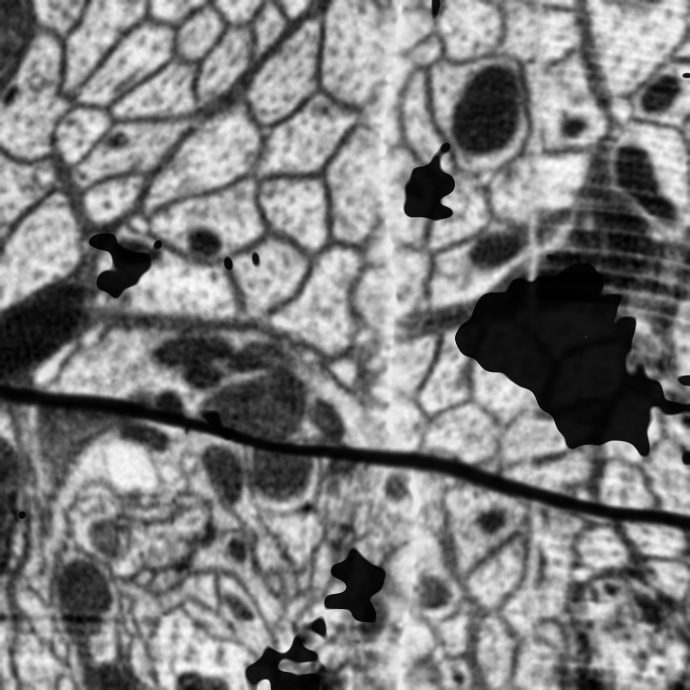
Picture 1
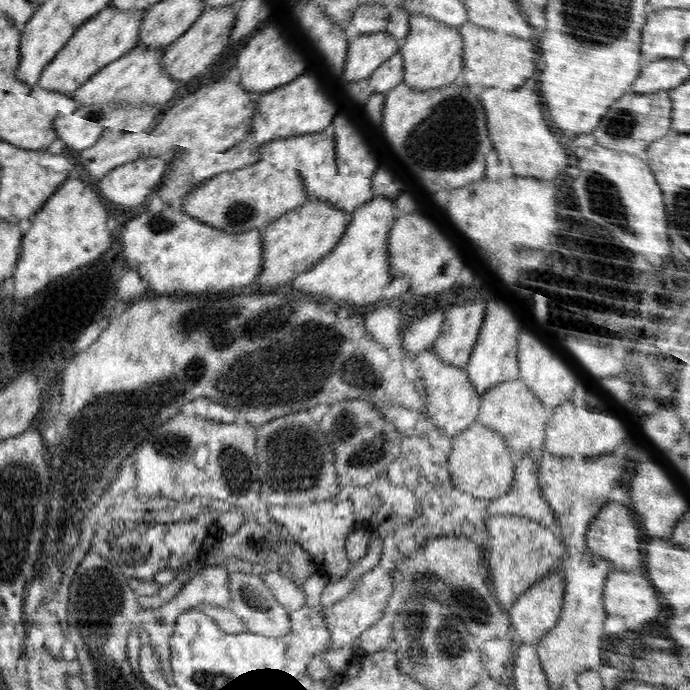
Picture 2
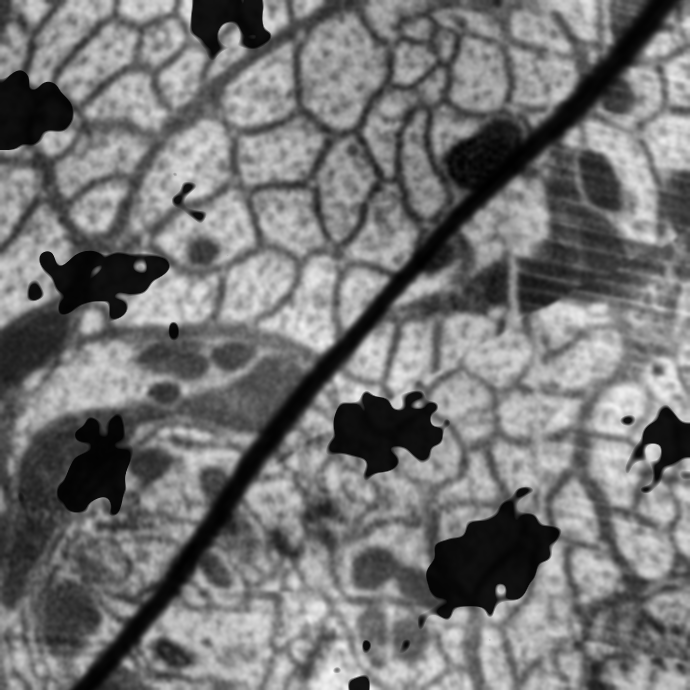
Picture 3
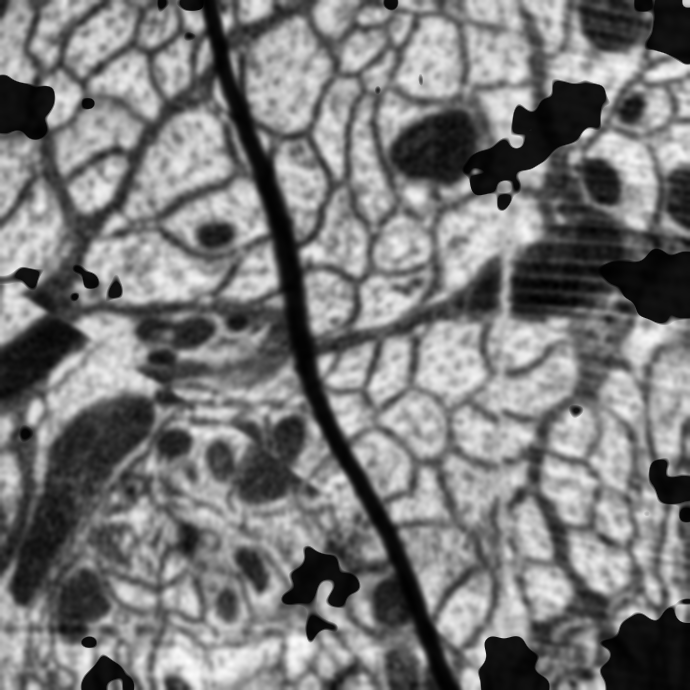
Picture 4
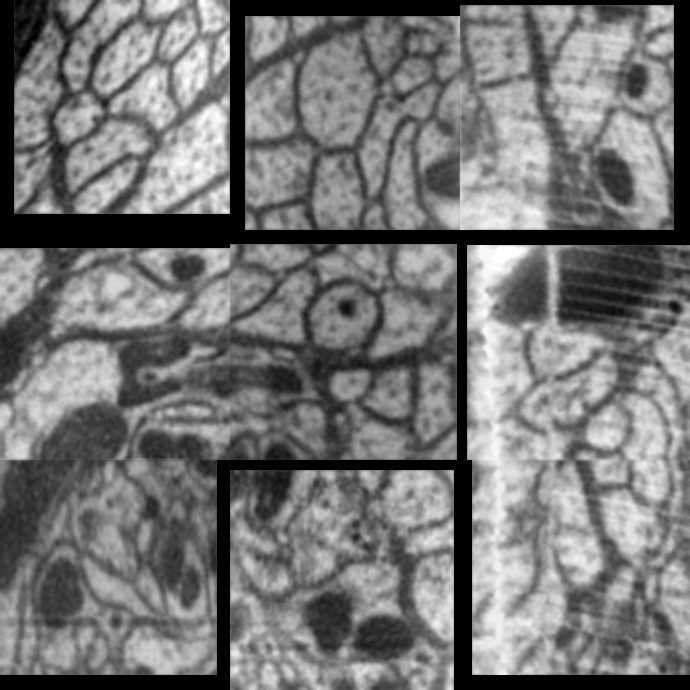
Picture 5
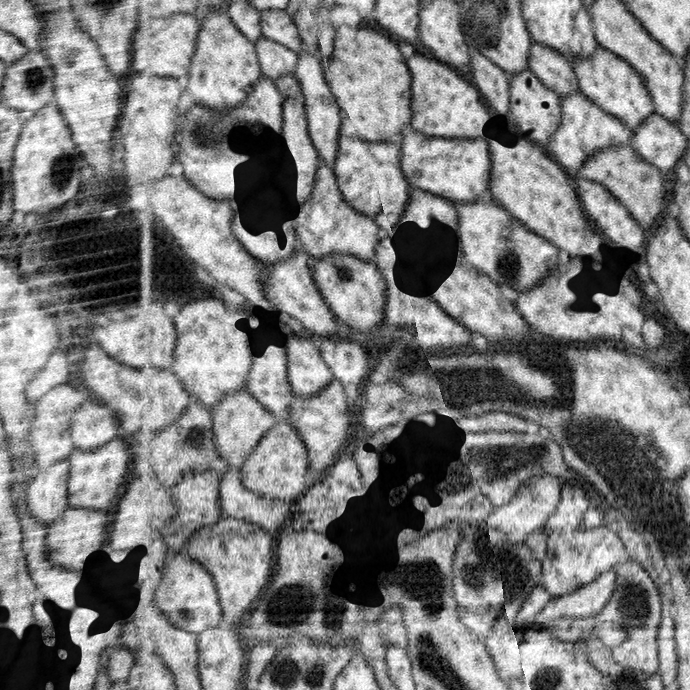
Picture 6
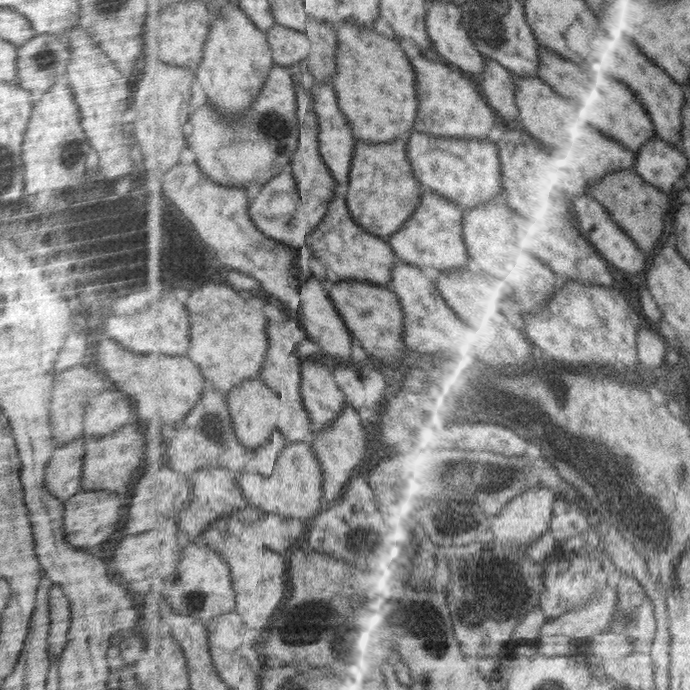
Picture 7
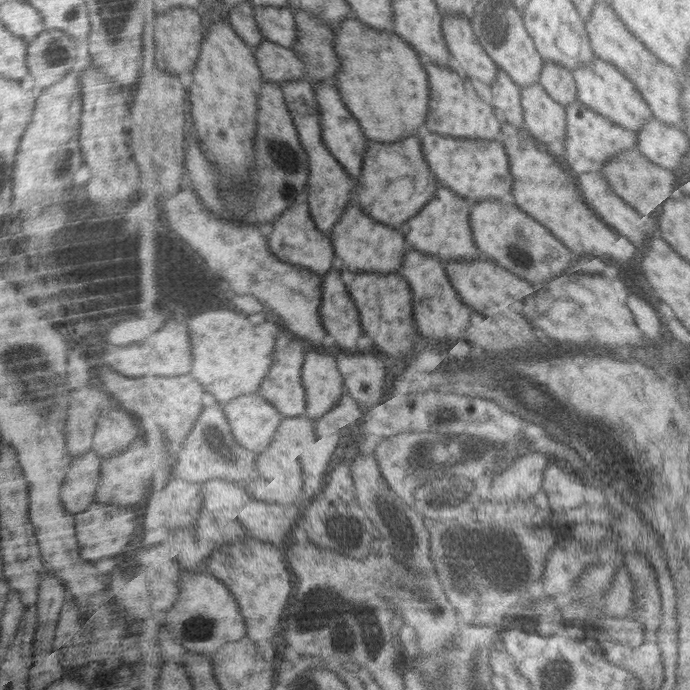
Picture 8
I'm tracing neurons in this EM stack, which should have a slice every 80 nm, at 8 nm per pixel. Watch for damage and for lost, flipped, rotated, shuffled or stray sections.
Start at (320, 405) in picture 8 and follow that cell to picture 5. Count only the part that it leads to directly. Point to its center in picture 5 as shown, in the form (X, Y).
(391, 399)

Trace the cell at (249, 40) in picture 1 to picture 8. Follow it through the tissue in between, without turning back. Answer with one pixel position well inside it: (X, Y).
(544, 119)

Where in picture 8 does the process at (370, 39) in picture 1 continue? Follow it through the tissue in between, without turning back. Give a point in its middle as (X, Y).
(386, 88)

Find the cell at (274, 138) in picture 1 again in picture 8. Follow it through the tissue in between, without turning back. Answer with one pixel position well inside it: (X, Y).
(477, 169)

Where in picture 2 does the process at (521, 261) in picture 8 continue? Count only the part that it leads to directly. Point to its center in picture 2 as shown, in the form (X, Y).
(250, 198)

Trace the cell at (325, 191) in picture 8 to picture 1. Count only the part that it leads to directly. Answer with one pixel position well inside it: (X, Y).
(420, 133)

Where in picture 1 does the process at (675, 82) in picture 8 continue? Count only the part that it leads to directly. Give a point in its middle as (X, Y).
(120, 2)

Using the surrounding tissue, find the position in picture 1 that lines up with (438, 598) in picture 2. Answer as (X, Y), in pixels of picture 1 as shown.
(388, 609)

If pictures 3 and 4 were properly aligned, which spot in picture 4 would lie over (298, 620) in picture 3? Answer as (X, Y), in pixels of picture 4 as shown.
(319, 655)

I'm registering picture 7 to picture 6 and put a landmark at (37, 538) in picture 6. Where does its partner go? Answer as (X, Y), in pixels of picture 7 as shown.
(45, 523)

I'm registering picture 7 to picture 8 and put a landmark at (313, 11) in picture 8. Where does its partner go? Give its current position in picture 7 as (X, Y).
(322, 24)

